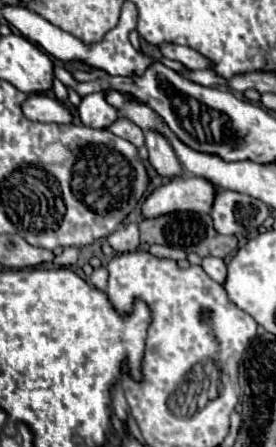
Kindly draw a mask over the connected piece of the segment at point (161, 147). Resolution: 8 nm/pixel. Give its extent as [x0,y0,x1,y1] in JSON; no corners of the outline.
[146,130,184,176]

